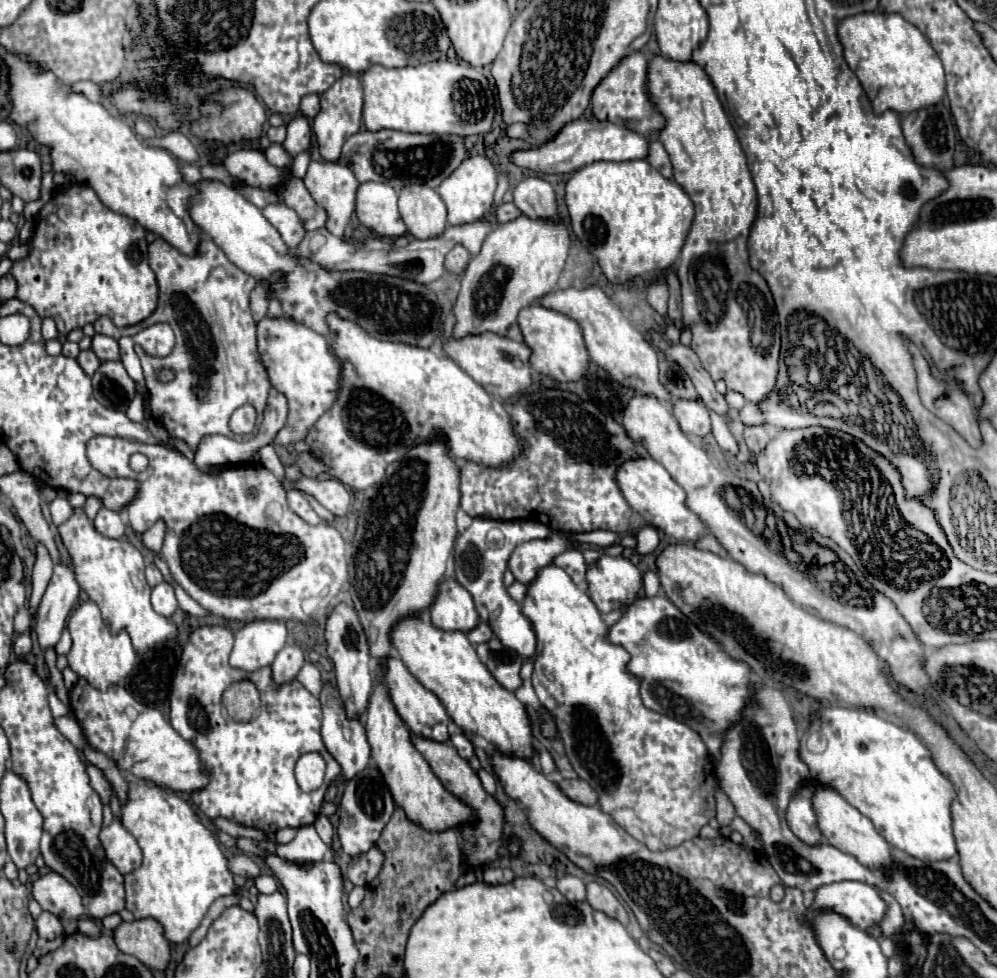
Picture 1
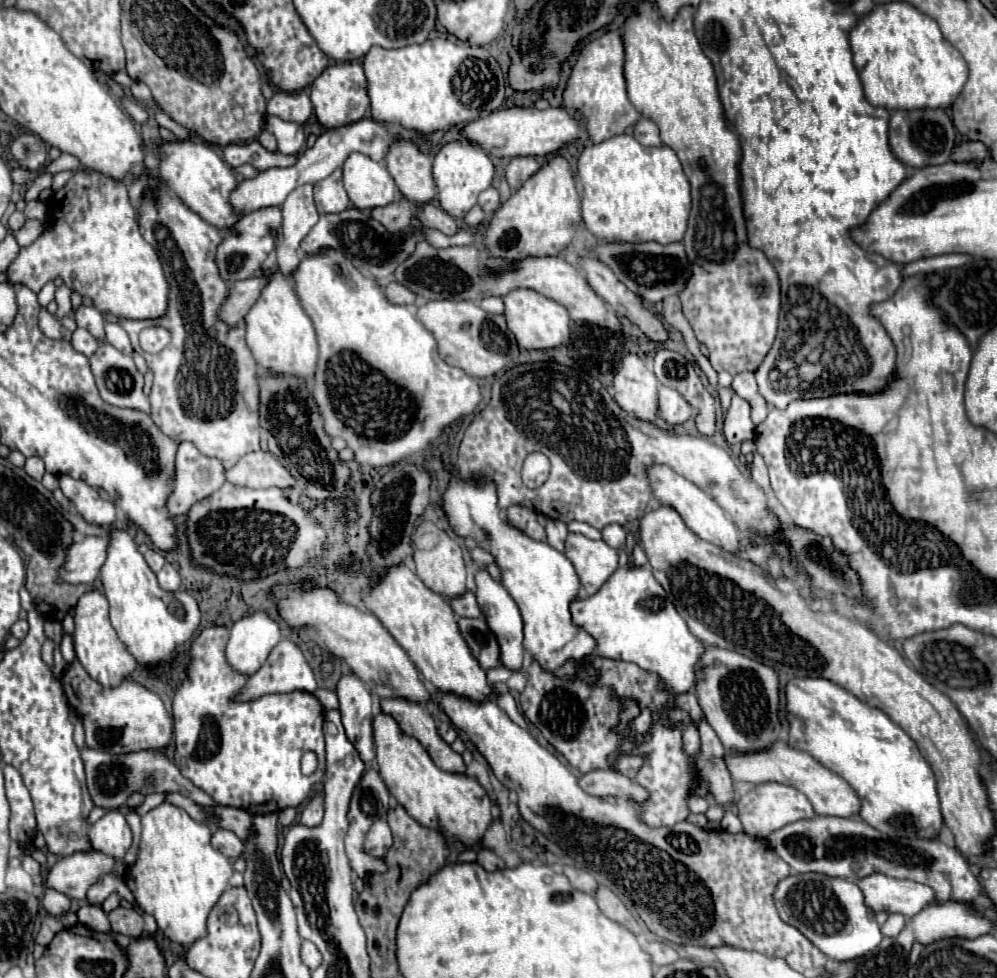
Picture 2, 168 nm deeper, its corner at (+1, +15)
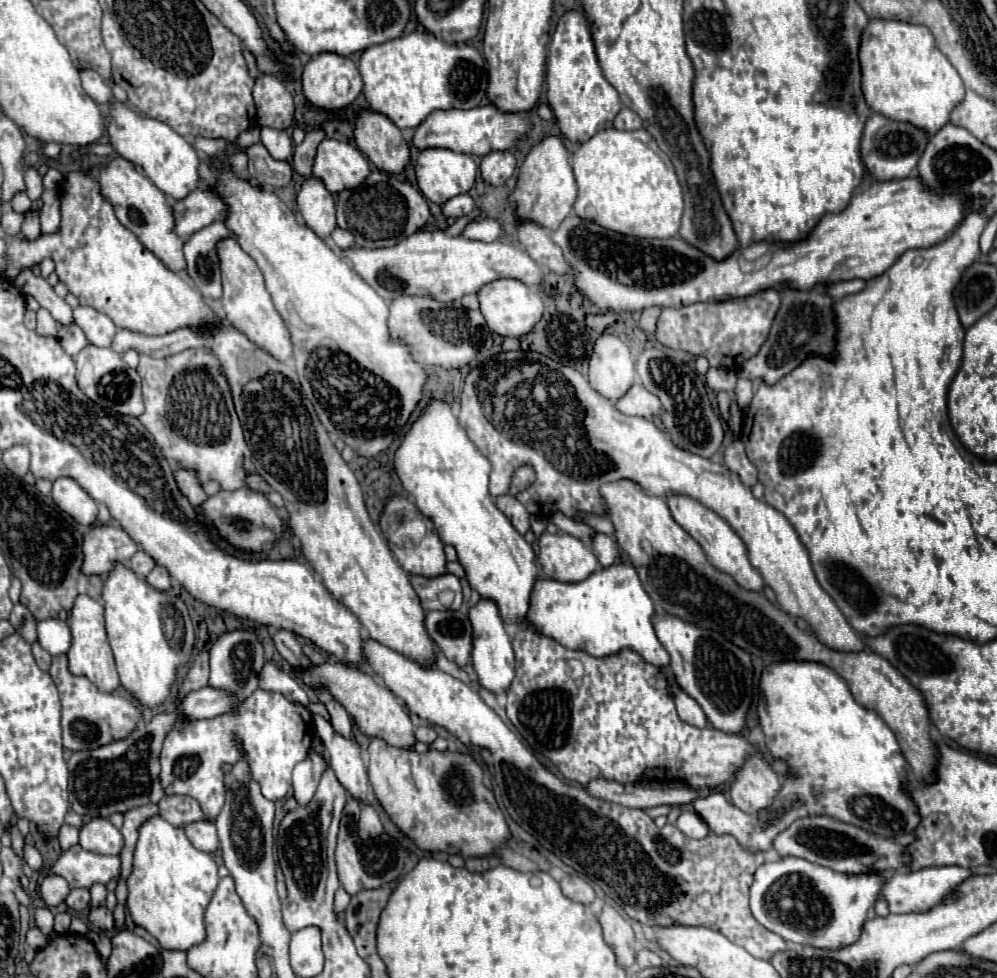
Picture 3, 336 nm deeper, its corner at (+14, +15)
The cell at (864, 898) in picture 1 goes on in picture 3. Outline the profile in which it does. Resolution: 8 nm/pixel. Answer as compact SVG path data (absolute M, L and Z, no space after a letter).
M950 865L950 867L926 867L914 873L894 873L882 889L882 897L890 905L890 913L926 913L938 903L946 901L966 879L974 875L972 869Z

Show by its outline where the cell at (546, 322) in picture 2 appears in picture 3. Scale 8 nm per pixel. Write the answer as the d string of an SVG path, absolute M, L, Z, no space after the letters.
M496 279L496 281L486 283L478 291L478 301L480 301L480 311L486 319L488 329L504 337L526 335L536 325L536 321L542 317L542 311L544 311L544 303L538 291L530 285L524 285L518 279Z

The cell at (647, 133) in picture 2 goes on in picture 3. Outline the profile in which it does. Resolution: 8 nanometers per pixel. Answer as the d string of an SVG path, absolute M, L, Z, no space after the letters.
M624 107L624 109L614 117L612 125L614 125L616 129L632 131L632 129L642 129L642 119L640 119L634 111L630 111L628 107Z

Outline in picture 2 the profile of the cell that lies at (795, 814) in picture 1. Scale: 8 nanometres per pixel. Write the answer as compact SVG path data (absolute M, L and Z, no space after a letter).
M761 783L761 785L755 785L747 795L743 795L739 799L737 815L743 823L745 833L751 833L751 837L767 837L769 833L773 833L775 829L779 829L787 823L815 817L815 811L813 811L809 799L803 793L799 793L797 789L779 785L779 783Z

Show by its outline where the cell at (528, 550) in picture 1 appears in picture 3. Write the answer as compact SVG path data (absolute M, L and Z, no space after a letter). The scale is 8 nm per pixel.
M506 493L496 497L496 507L510 519L514 529L524 535L530 529L530 515L524 509L524 505L514 497L514 493Z

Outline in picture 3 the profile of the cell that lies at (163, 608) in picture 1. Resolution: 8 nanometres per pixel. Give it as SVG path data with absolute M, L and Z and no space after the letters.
M156 565L150 575L146 577L146 581L154 587L154 589L160 589L160 591L168 591L172 587L172 579L170 579L170 573L166 571L166 567L162 565Z

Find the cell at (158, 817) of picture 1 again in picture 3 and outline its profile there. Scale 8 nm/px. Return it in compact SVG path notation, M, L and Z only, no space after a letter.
M152 817L140 827L140 837L134 849L134 867L132 875L128 877L128 901L126 909L136 925L142 925L152 937L158 939L162 949L176 949L188 951L190 947L202 943L206 939L204 927L204 911L218 887L218 865L214 863L210 853L196 849L182 827L174 827L162 817Z

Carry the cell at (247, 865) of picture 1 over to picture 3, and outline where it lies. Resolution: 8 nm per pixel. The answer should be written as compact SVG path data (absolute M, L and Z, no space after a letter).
M194 821L188 823L184 827L188 839L192 841L192 845L200 851L206 853L214 853L220 845L218 845L218 835L216 835L216 825L210 821Z

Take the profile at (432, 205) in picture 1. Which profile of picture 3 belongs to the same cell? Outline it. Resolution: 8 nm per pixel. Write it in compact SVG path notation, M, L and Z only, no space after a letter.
M360 109L354 119L354 141L358 149L382 171L388 173L402 173L404 167L410 161L410 145L402 137L402 131L382 113L376 113L372 109Z

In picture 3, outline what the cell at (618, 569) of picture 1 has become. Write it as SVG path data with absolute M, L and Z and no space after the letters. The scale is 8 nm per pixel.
M542 533L538 545L538 561L544 577L564 583L576 583L584 581L598 567L598 561L592 555L590 547L568 533Z

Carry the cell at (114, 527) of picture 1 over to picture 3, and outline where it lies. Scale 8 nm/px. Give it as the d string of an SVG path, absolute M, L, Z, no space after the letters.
M60 477L52 487L54 503L82 525L92 525L98 517L96 501L70 477Z

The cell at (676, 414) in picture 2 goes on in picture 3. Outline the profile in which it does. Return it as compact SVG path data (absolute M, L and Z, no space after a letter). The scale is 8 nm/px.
M632 385L626 395L616 401L616 409L624 415L640 415L640 417L654 417L658 415L660 401L650 391L642 389L642 385Z

